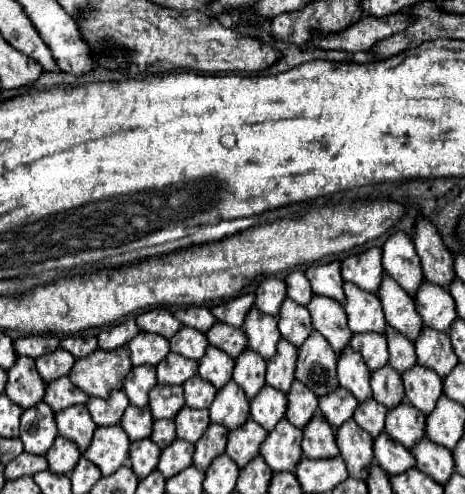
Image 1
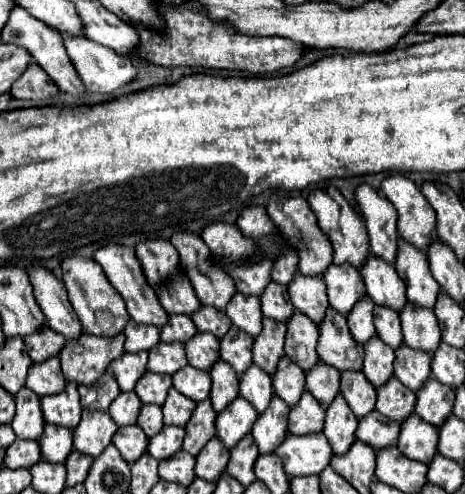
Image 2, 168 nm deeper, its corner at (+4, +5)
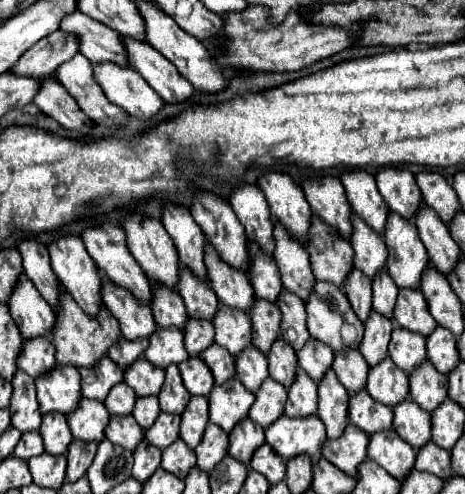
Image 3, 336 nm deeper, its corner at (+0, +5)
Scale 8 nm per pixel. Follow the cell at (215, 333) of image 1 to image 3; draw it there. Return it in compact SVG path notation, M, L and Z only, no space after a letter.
M182 267L180 271L180 281L178 281L178 293L184 299L184 305L188 309L188 315L192 319L206 319L214 321L216 311L218 311L218 299L208 287L208 283L202 283L196 279L188 269Z

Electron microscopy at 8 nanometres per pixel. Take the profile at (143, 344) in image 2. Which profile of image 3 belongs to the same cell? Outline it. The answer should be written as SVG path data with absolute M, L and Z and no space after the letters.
M106 279L102 287L102 297L110 313L118 319L124 339L130 341L142 337L148 339L152 333L156 333L156 321L152 319L152 309L134 301L134 297L126 289L120 289Z

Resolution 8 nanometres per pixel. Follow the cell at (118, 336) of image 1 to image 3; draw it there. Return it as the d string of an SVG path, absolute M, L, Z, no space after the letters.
M62 237L58 241L54 241L50 247L50 261L52 261L52 269L58 275L58 279L62 281L62 285L66 287L66 291L74 297L74 301L82 307L82 311L90 317L96 317L100 313L100 309L104 307L102 301L102 287L104 287L104 277L98 273L96 263L92 263L92 257L88 255L84 243L80 237Z

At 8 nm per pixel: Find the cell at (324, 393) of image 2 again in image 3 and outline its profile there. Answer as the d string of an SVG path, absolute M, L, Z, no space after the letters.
M310 339L296 355L298 355L298 367L316 383L322 375L326 375L334 359L334 351L316 339Z

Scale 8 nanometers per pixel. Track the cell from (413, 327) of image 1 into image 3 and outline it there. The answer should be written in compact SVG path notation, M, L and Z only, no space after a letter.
M352 215L354 233L352 233L352 247L354 247L354 265L362 271L368 279L374 279L376 273L386 269L388 265L388 247L384 239L374 233L362 219Z

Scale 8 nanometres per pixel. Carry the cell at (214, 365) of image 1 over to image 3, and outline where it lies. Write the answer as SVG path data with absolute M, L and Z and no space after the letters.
M190 319L184 329L184 345L190 357L198 357L202 351L214 345L214 325L202 319Z

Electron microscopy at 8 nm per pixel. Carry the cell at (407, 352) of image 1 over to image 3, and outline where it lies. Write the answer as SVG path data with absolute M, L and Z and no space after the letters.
M380 271L372 287L374 287L374 295L372 295L374 311L384 315L386 319L392 319L392 311L394 311L396 297L398 297L398 287L396 283L392 283L392 277L388 275L388 271Z

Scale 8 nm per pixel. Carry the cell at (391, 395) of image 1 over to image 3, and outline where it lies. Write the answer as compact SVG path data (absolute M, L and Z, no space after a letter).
M372 311L370 319L364 323L364 339L360 345L360 353L370 367L376 367L376 363L382 363L388 357L392 329L392 321L378 315L376 311Z

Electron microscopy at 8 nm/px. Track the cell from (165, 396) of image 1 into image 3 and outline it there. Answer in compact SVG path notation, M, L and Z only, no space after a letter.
M138 359L128 371L124 371L124 381L138 397L150 397L160 393L160 387L164 385L164 371L152 367L146 359Z

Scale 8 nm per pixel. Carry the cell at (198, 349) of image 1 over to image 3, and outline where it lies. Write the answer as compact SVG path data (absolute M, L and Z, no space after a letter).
M154 285L152 313L154 313L156 323L164 329L176 327L176 329L184 331L184 327L188 323L188 313L186 313L186 307L184 307L180 295L166 287L160 287L160 285L158 287Z

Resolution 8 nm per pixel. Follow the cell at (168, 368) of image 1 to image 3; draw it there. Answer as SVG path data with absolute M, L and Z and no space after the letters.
M176 327L170 329L158 329L152 337L150 337L150 347L146 349L144 357L160 367L166 369L168 365L178 365L184 359L188 359L188 351L184 347L184 333Z

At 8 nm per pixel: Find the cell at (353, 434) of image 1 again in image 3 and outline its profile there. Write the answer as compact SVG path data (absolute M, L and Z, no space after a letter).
M328 371L318 383L318 417L332 439L340 437L348 425L348 391L344 391L334 371Z

